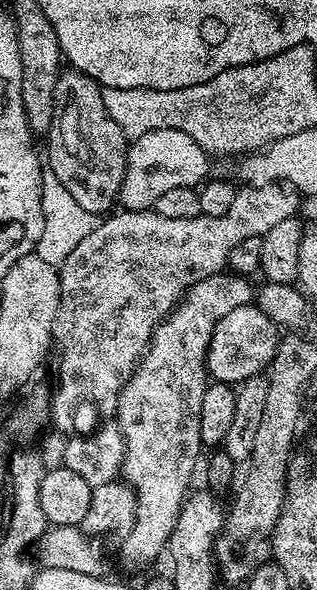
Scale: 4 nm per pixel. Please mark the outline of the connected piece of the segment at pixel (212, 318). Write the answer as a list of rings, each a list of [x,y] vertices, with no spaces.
[[[227,270],[214,274],[210,278],[202,278],[189,288],[183,300],[176,309],[168,315],[156,328],[134,374],[126,382],[120,392],[116,407],[115,421],[120,425],[124,435],[124,467],[123,479],[136,491],[136,521],[129,532],[123,533],[120,544],[120,564],[130,571],[148,568],[160,552],[165,551],[170,534],[174,534],[174,526],[180,517],[180,508],[189,495],[188,483],[196,472],[196,459],[200,456],[202,445],[198,434],[198,425],[202,411],[202,394],[208,389],[210,377],[208,374],[208,347],[214,334],[214,326],[238,310],[238,306],[253,303],[254,284],[247,276],[238,276]]]

